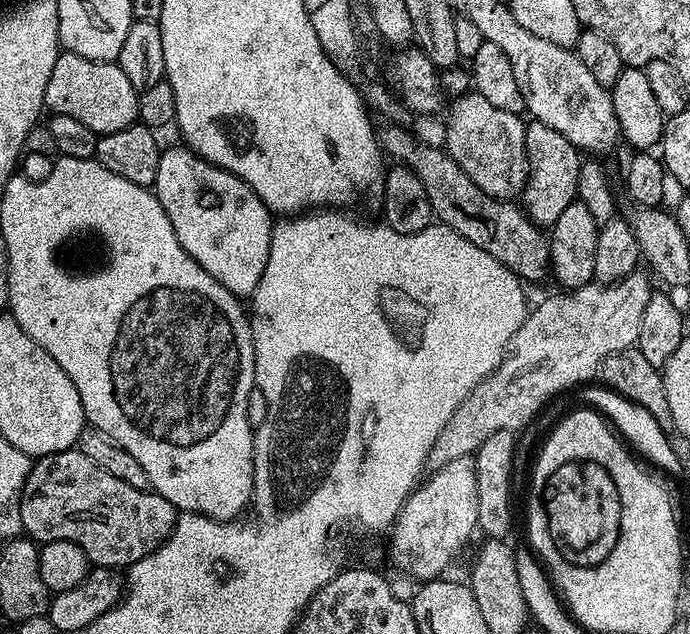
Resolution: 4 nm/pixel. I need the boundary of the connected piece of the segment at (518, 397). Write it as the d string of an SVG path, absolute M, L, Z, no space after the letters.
M637 270L630 273L626 278L617 280L614 284L601 284L599 282L593 282L582 286L581 288L574 288L571 290L560 290L557 291L557 296L548 296L540 305L533 307L529 311L527 318L524 320L524 324L518 329L514 334L511 345L504 357L504 360L498 367L492 371L488 377L482 381L480 385L470 393L464 401L458 406L458 410L454 410L454 414L450 418L450 422L446 422L446 426L442 426L442 434L438 434L438 438L434 442L434 446L430 450L428 455L427 467L429 469L435 470L446 466L446 462L454 462L454 458L462 458L463 456L472 456L479 448L482 446L482 442L486 442L486 438L490 438L490 434L498 434L498 430L506 430L507 432L516 432L521 430L533 423L536 417L540 415L542 409L549 402L557 399L561 394L568 394L568 392L573 388L573 390L579 389L581 386L587 385L588 380L591 376L595 377L600 371L602 362L606 362L606 358L610 358L614 354L618 354L622 350L627 348L636 347L636 339L638 338L638 329L642 326L642 313L646 310L646 302L650 302L650 298L654 294L654 288L652 288L653 281L642 274L643 271Z

